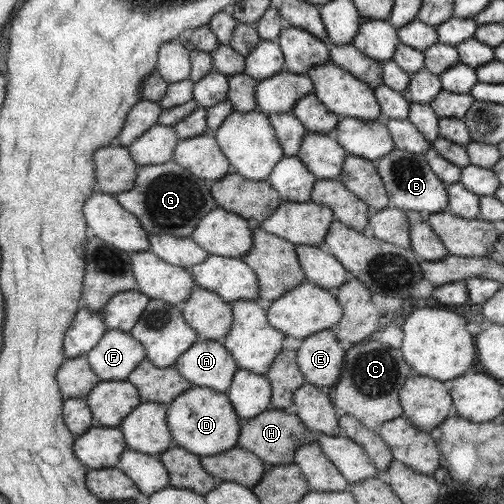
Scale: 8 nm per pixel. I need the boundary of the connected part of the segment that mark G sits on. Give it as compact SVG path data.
M173 160L163 164L138 167L131 190L121 192L114 197L127 212L139 219L141 227L149 234L173 234L173 236L189 237L199 220L209 210L217 208L215 200L209 194L209 188L205 186L205 180L195 178L187 169L180 167Z

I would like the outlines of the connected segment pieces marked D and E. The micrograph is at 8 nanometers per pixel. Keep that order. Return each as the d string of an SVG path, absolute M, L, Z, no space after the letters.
M193 386L175 396L167 408L167 428L179 448L191 454L213 455L237 444L239 418L235 416L227 395L206 387Z
M325 329L302 339L296 349L296 363L305 383L326 389L338 381L344 354L334 332Z

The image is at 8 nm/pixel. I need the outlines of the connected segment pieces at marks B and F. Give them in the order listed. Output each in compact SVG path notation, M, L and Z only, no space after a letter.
M394 149L378 158L375 165L376 172L387 192L389 206L405 212L419 211L425 215L447 210L446 184L431 171L424 154Z
M106 329L99 342L86 354L88 365L100 381L125 381L127 375L145 358L143 345L128 332L117 329Z

